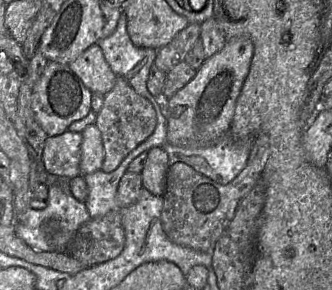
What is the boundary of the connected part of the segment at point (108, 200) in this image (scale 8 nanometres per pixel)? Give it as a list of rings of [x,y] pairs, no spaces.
[[[135,155],[128,161],[125,157],[120,166],[112,172],[98,170],[84,176],[89,191],[85,205],[91,218],[105,216],[119,208],[116,197],[119,182],[127,171],[129,164],[139,155]]]

